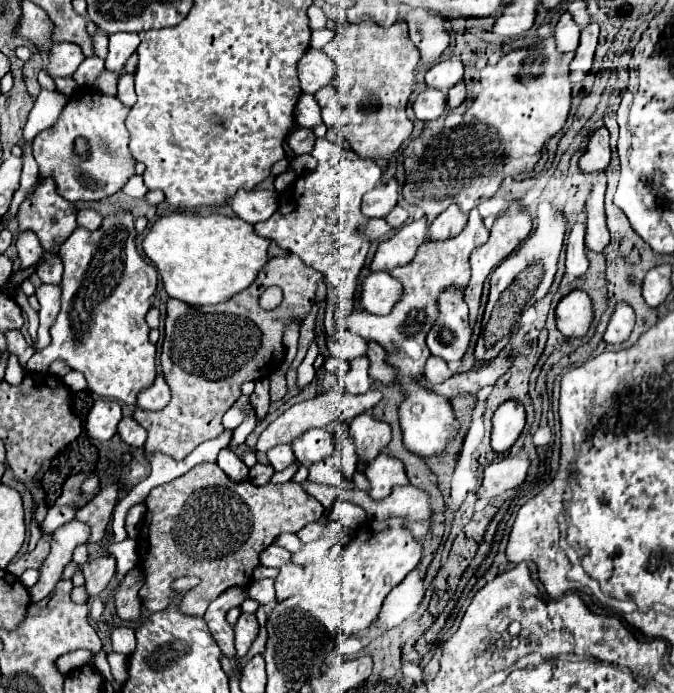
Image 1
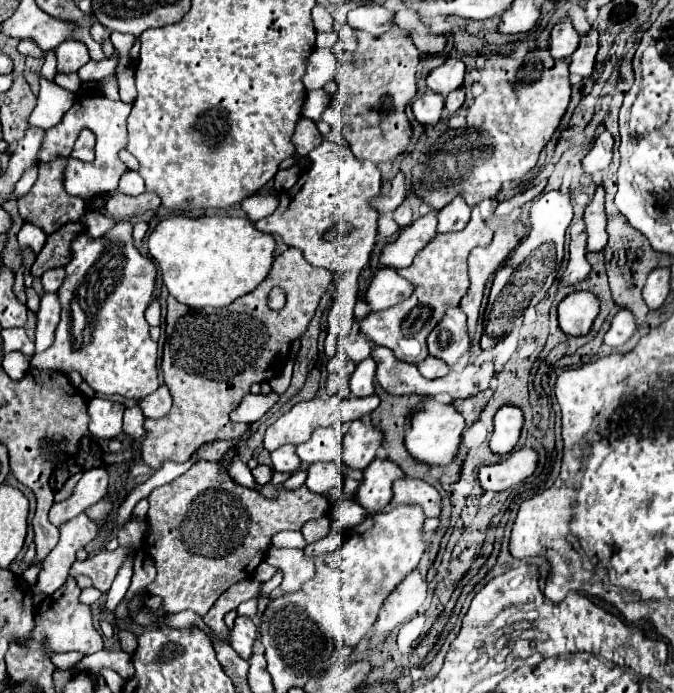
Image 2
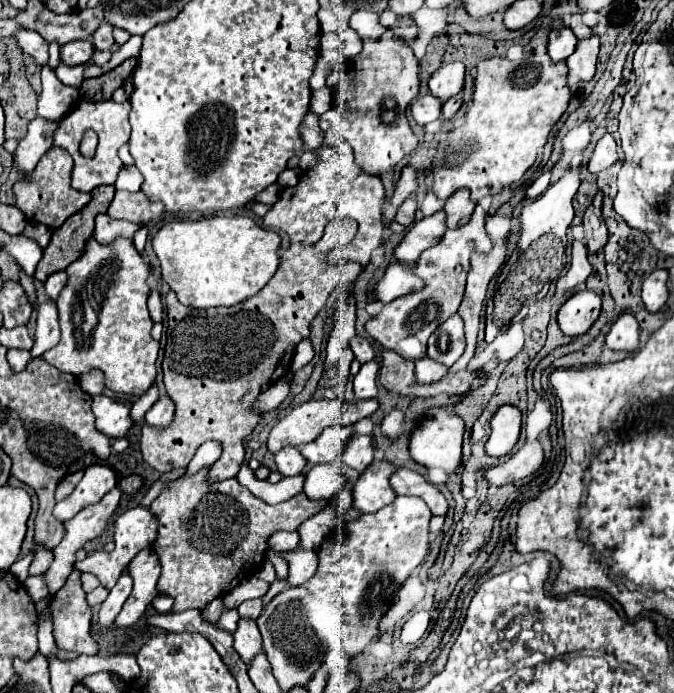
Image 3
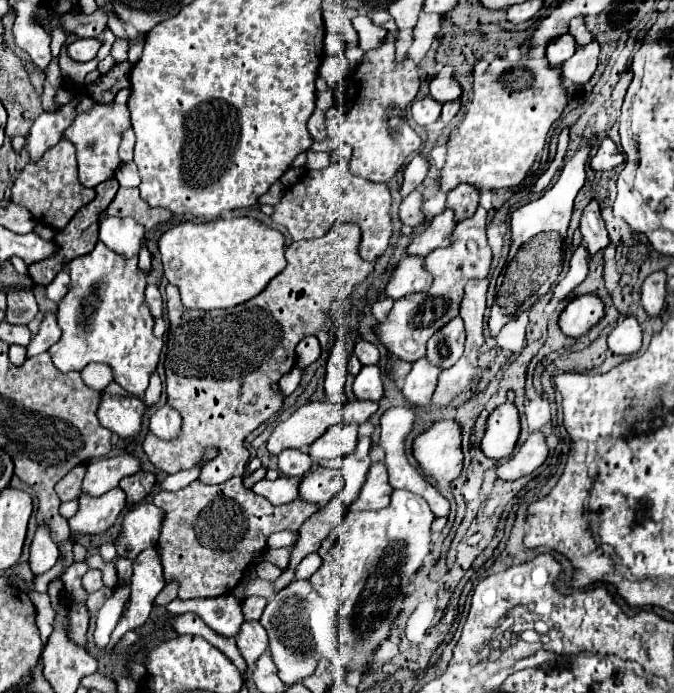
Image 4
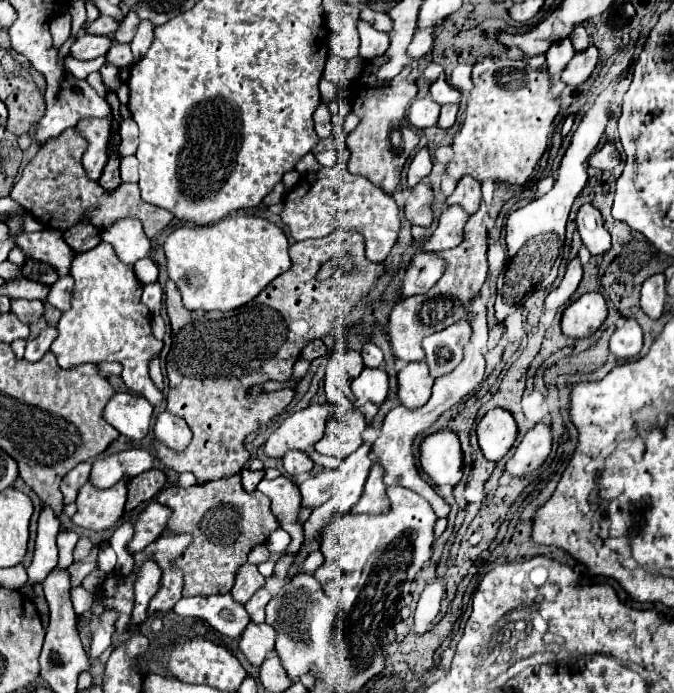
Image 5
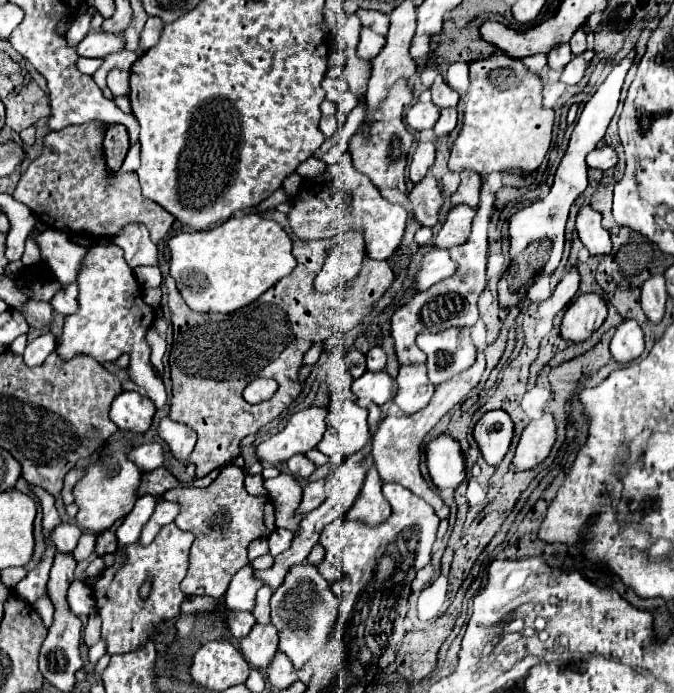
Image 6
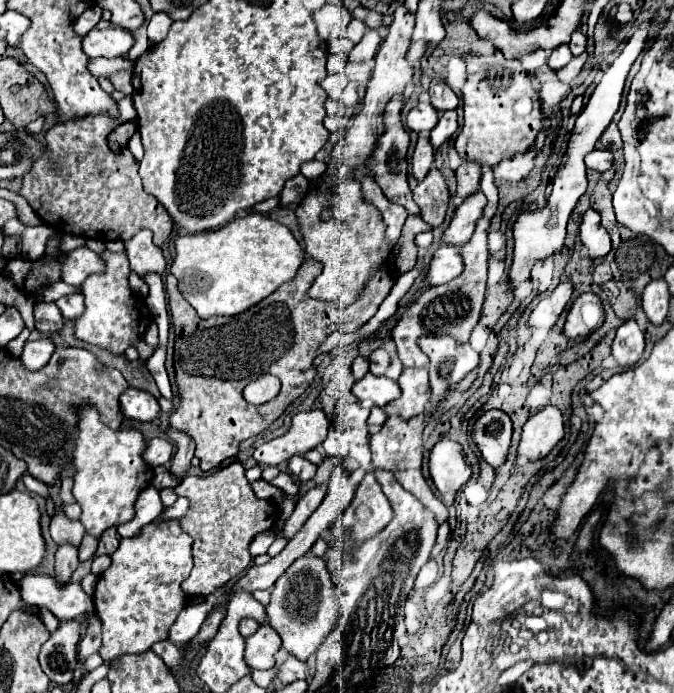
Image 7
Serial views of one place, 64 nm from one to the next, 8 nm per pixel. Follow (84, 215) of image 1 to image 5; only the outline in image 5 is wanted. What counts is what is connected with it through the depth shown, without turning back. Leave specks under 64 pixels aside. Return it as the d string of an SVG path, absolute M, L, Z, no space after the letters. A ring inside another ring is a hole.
M134 218L112 224L106 232L102 232L102 240L114 246L124 264L134 264L142 258L150 258L152 254L152 242L148 240L140 220Z

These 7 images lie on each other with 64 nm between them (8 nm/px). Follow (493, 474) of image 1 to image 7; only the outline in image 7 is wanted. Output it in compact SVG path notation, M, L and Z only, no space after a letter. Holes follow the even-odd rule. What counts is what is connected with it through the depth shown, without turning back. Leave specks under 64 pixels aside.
M548 404L538 414L530 416L522 430L522 440L518 446L518 454L530 460L544 458L560 440L564 438L564 420L562 412Z

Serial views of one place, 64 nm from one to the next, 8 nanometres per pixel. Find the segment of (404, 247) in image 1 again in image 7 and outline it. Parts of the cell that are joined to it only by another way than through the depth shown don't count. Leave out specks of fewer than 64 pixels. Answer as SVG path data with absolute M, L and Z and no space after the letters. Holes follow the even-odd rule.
M482 190L474 192L474 196L468 196L454 212L454 218L444 234L444 242L456 244L456 246L466 244L474 234L476 222L482 218L484 206L486 206L486 196L482 194Z

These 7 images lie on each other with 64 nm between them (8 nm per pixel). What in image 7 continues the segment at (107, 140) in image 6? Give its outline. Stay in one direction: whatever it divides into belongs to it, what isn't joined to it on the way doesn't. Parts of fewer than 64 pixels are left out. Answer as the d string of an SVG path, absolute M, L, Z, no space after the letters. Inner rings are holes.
M128 120L128 122L124 122L124 124L120 124L110 136L110 144L114 144L114 146L118 146L118 144L126 144L128 140L130 140L130 136L136 132L136 122L133 120Z

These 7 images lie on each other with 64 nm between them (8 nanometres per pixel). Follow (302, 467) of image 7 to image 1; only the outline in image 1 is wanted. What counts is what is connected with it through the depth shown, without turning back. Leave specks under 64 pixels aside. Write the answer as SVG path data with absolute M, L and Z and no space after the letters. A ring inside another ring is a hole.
M290 444L274 446L274 448L272 448L270 452L266 452L266 454L268 454L268 460L270 460L270 464L274 466L274 470L284 470L284 468L288 468L290 464L296 462Z

